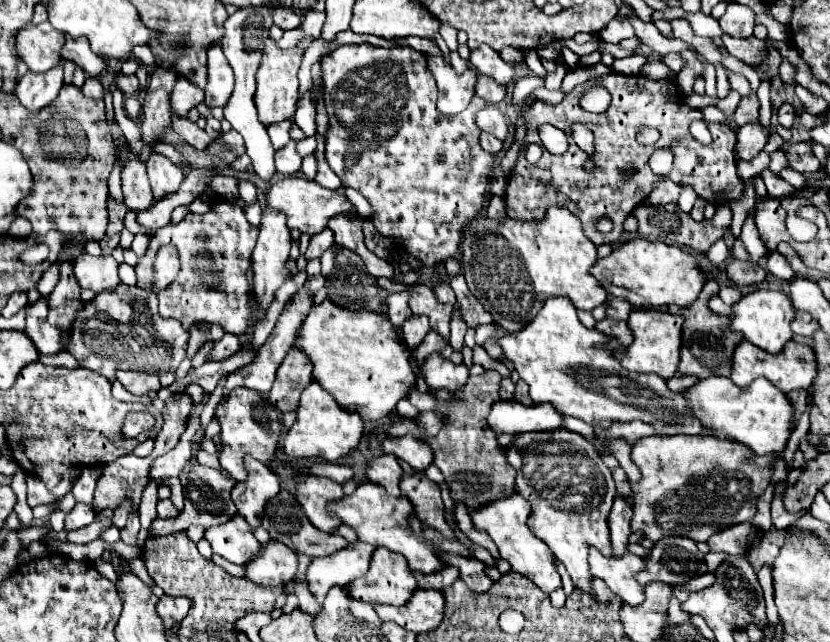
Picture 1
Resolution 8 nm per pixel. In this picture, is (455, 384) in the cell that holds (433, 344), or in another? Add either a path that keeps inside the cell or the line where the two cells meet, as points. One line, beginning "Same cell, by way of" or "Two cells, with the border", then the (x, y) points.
Two cells, with the border (427, 357), (430, 356), (430, 354), (438, 353), (441, 354), (444, 358), (452, 360), (452, 362), (455, 362), (456, 364), (463, 364)

